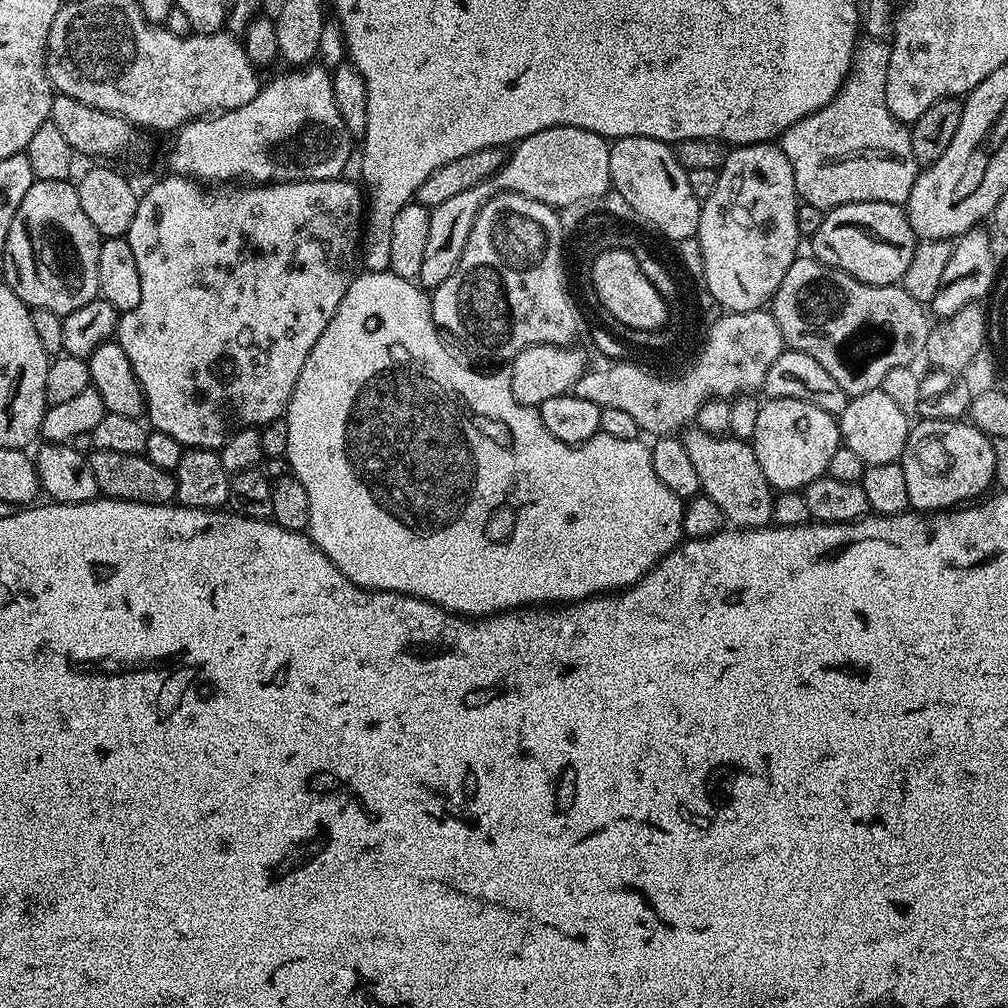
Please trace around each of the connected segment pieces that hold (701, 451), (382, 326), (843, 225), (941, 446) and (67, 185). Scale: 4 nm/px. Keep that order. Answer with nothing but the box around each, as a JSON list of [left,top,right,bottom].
[[683,426,774,529],[286,270,685,618],[810,202,918,286],[898,419,996,514],[3,179,101,318]]

